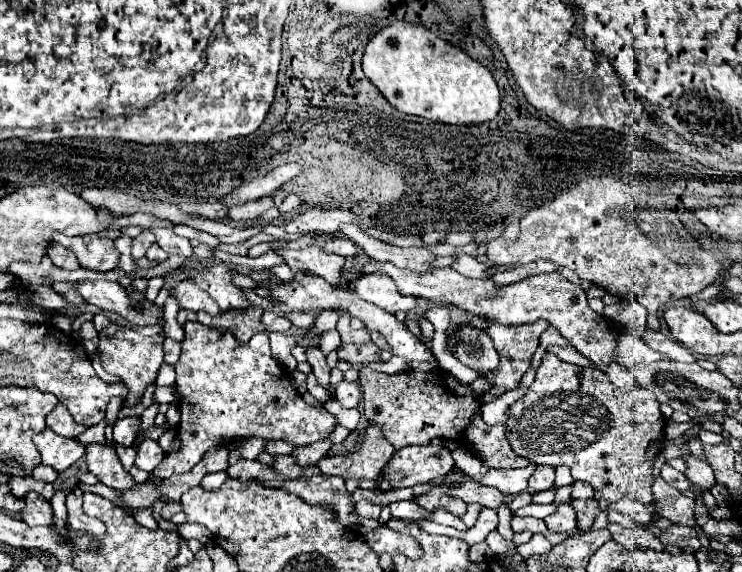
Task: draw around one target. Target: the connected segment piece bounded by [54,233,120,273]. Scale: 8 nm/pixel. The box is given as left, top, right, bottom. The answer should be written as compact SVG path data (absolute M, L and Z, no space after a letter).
M56 233L56 243L68 247L76 257L80 267L94 271L112 271L120 263L120 251L114 247L114 241L100 235L84 235L84 237L64 237Z

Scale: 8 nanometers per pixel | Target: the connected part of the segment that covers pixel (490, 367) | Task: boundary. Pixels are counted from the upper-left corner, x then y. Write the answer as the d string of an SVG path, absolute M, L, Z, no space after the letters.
M472 317L472 323L456 325L456 345L452 355L478 375L488 375L498 369L498 351L482 327L484 319L478 317Z

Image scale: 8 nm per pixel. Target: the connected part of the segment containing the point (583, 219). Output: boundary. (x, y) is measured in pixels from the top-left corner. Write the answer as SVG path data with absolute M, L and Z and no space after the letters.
M588 177L580 181L570 191L558 195L544 207L530 211L520 221L520 237L518 241L504 241L502 237L488 243L488 257L496 265L526 265L536 259L550 259L562 267L572 269L580 279L586 279L610 295L620 299L634 299L648 311L648 329L660 331L660 311L674 303L676 299L684 299L700 293L708 285L712 285L722 267L712 251L704 251L688 229L680 223L676 211L656 211L656 209L640 209L630 205L630 185L620 183L612 177Z

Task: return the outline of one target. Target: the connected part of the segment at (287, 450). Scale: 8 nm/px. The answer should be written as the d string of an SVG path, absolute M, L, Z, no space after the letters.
M268 439L266 441L266 453L270 455L290 455L298 445L294 443L286 443L282 439Z

